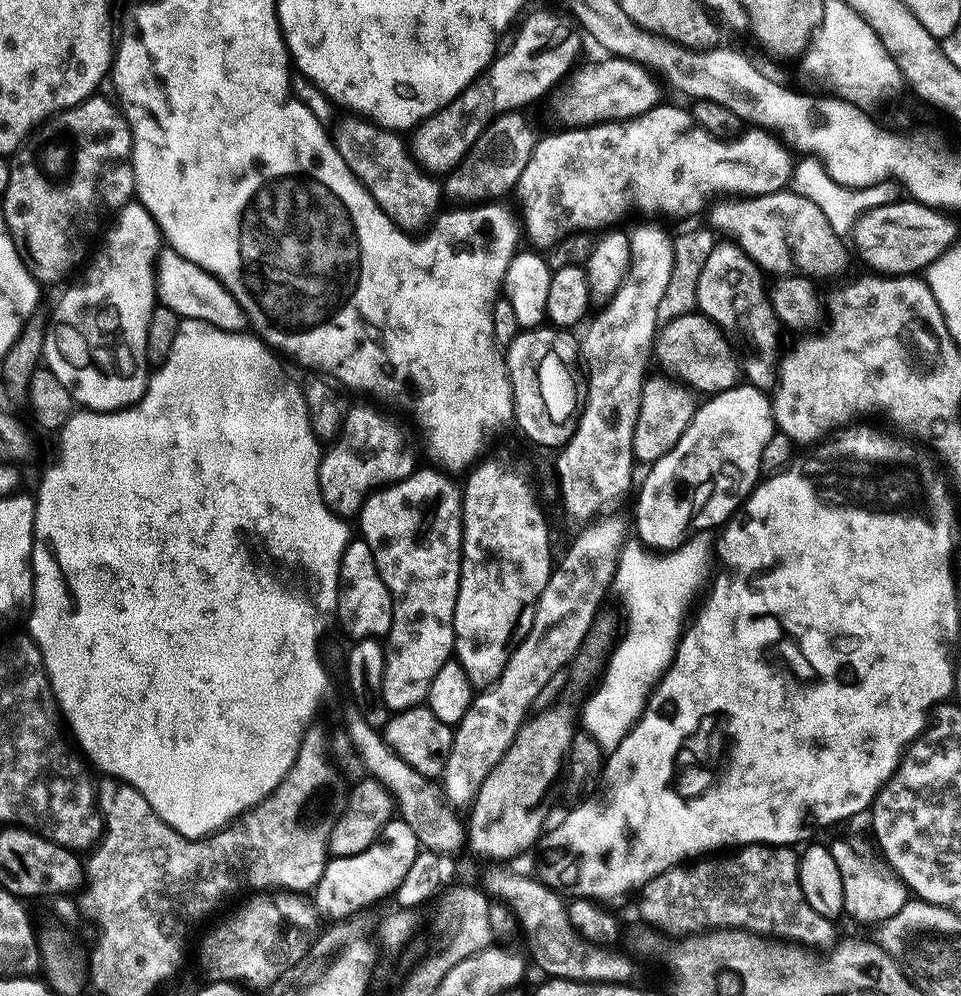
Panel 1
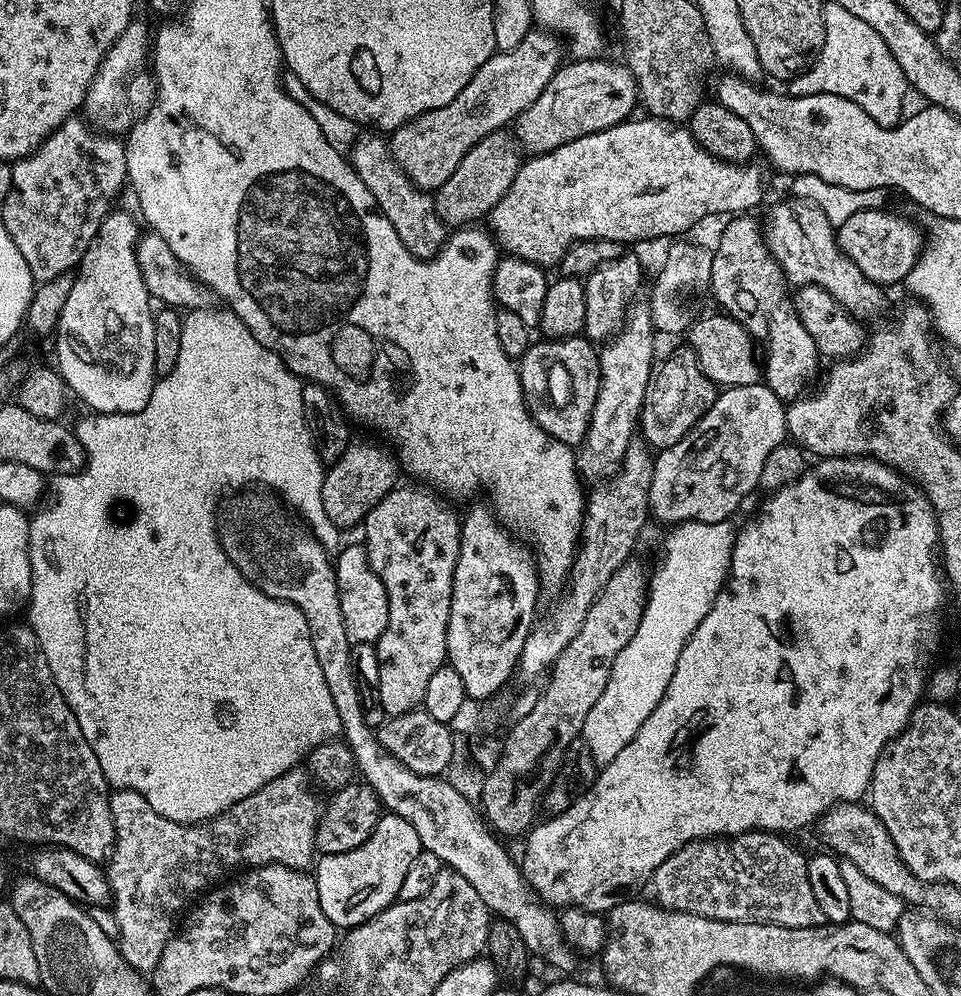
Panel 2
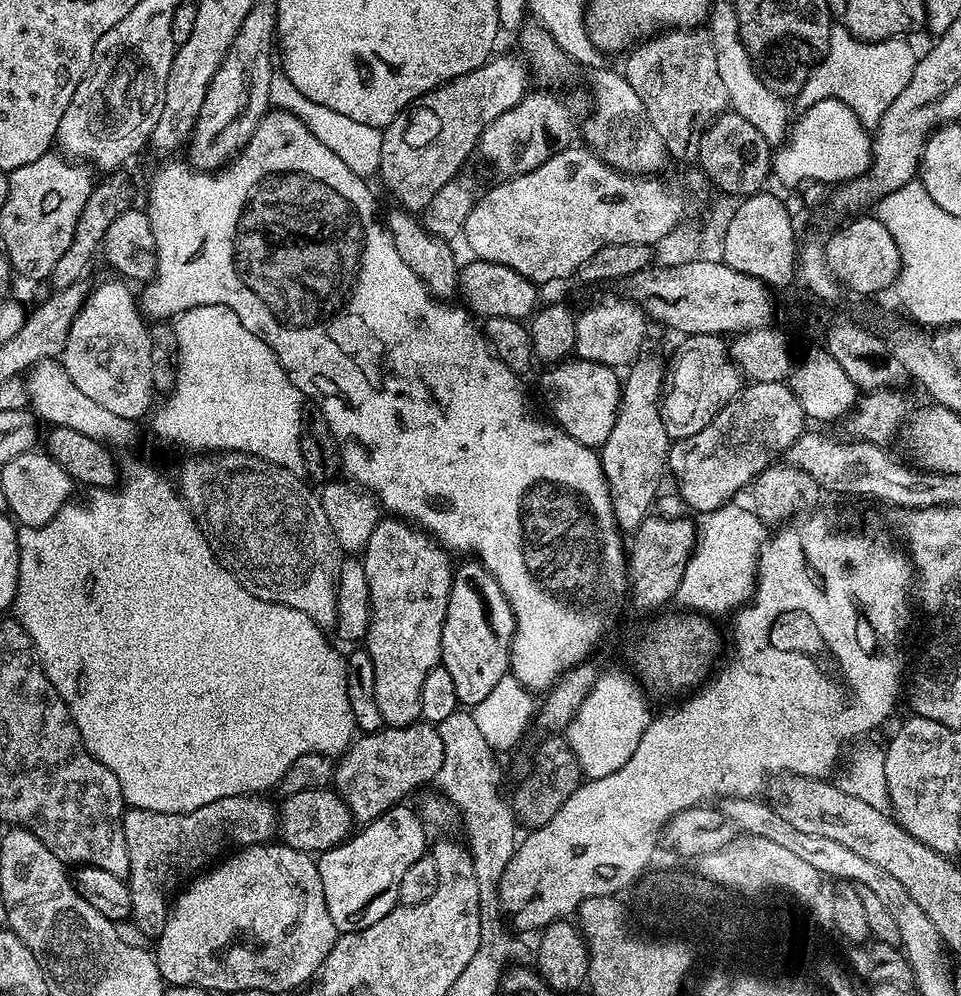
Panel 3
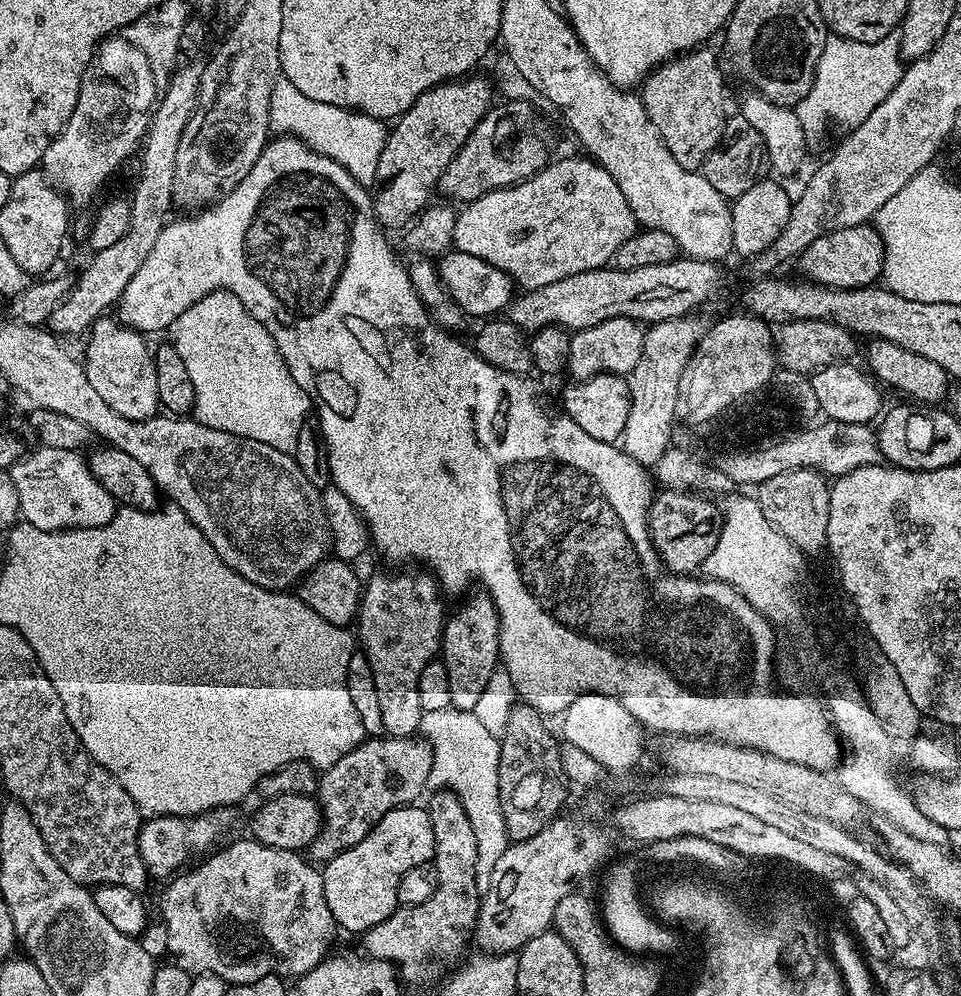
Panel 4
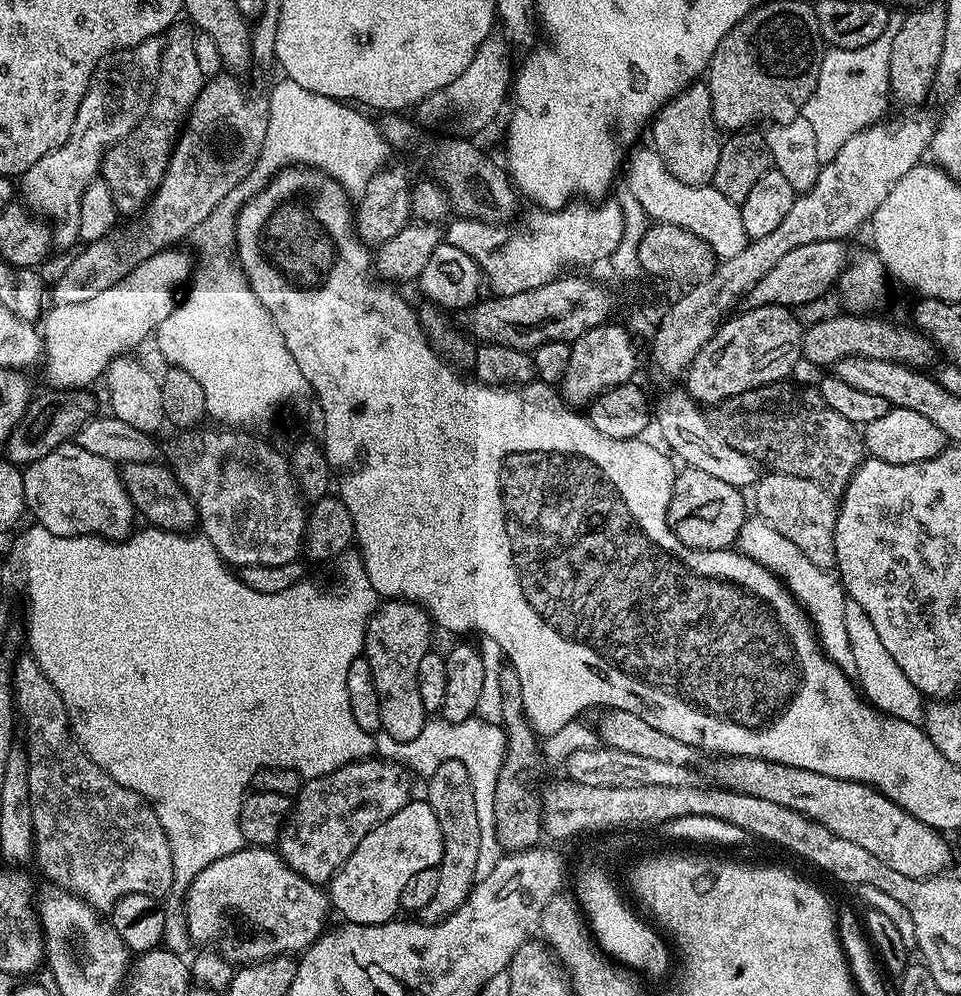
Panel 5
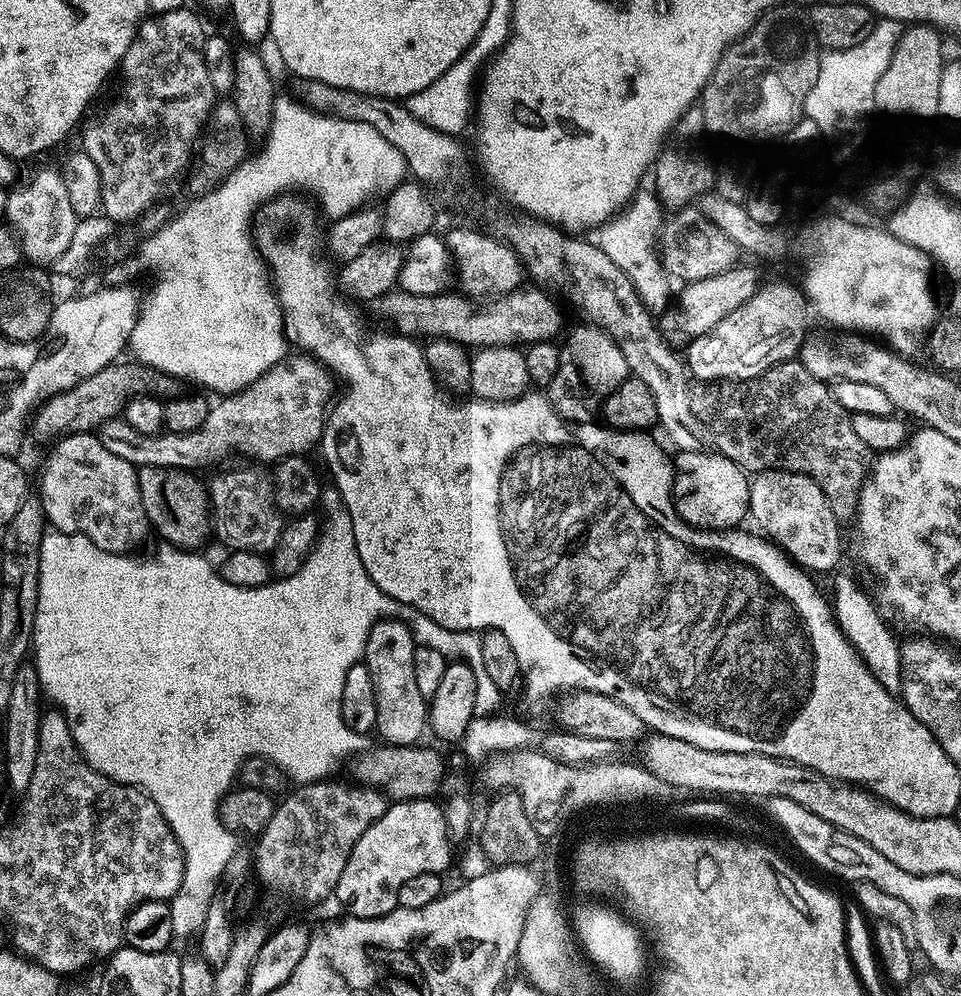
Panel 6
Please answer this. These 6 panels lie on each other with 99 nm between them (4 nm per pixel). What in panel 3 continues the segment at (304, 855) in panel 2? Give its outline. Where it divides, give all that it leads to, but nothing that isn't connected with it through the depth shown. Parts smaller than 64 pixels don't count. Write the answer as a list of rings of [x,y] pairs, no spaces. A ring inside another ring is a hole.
[[[249,794],[247,796],[227,796],[218,798],[218,802],[210,802],[193,812],[155,812],[154,810],[142,810],[141,808],[129,807],[124,813],[124,833],[126,834],[126,846],[130,854],[130,870],[127,874],[128,889],[130,890],[130,902],[132,903],[131,919],[151,938],[159,936],[164,923],[168,918],[170,901],[181,891],[182,886],[187,885],[197,874],[203,873],[213,862],[219,861],[225,854],[233,850],[248,848],[254,844],[267,844],[278,832],[278,808],[268,801],[269,797],[264,794]]]

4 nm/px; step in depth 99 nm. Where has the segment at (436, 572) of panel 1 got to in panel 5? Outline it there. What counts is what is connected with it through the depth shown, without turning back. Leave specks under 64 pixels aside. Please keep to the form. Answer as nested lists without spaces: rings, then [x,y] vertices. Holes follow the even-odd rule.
[[[395,598],[377,603],[364,631],[362,656],[370,662],[370,670],[374,670],[374,686],[378,686],[378,706],[382,710],[380,727],[398,742],[416,738],[426,721],[418,694],[418,665],[430,650],[432,632],[434,625],[420,605]]]

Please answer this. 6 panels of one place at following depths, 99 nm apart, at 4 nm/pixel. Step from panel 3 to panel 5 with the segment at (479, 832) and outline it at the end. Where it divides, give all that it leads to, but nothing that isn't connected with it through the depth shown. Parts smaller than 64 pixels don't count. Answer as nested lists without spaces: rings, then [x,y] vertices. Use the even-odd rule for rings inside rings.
[[[477,716],[460,723],[452,723],[443,718],[432,718],[425,721],[421,733],[416,738],[412,738],[410,742],[398,742],[384,729],[373,733],[373,736],[375,738],[375,755],[379,759],[403,764],[409,771],[422,775],[421,777],[426,780],[438,770],[438,766],[442,762],[458,761],[466,767],[474,795],[474,807],[478,813],[478,826],[481,829],[475,880],[478,882],[485,879],[494,870],[494,866],[500,861],[502,855],[502,849],[494,830],[494,797],[498,770],[501,769],[507,748],[503,727],[500,724],[487,723]]]

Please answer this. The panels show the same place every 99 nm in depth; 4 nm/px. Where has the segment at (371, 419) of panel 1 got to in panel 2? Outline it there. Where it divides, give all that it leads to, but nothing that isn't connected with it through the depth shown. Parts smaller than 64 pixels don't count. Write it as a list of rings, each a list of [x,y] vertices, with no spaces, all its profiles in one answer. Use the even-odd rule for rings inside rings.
[[[353,442],[348,445],[348,449],[342,454],[342,458],[334,461],[325,471],[324,481],[322,482],[322,510],[326,510],[326,518],[330,518],[330,522],[337,530],[352,528],[355,524],[357,527],[368,517],[370,510],[374,510],[374,506],[378,506],[380,499],[397,487],[398,460],[387,447],[384,448],[379,448],[376,444]]]

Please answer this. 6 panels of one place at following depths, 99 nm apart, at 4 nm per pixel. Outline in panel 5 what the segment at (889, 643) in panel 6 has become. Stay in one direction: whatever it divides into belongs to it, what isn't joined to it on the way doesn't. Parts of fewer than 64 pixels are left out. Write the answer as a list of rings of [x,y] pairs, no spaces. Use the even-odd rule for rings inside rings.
[[[849,599],[845,609],[845,629],[846,635],[849,637],[850,650],[854,657],[854,674],[864,698],[877,711],[881,711],[885,715],[896,717],[908,724],[921,723],[926,707],[924,698],[906,678],[906,674],[903,674],[898,662],[895,662],[894,658],[887,653],[886,646],[882,646],[878,634],[875,633],[874,626],[871,625],[870,618],[867,617],[862,606]]]

